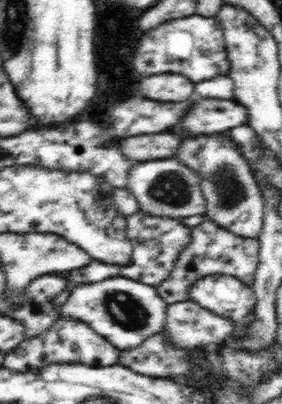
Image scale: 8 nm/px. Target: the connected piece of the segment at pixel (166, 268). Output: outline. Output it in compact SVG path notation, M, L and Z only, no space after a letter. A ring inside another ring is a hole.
M143 211L134 213L126 219L125 236L134 242L133 253L129 263L126 265L109 264L108 262L90 261L84 267L70 270L68 275L72 277L72 289L76 283L96 283L107 280L109 277L132 277L132 280L141 280L144 285L151 285L158 288L164 279L170 277L174 263L178 255L188 247L190 243L190 227L186 226L181 220L170 217L154 217Z

